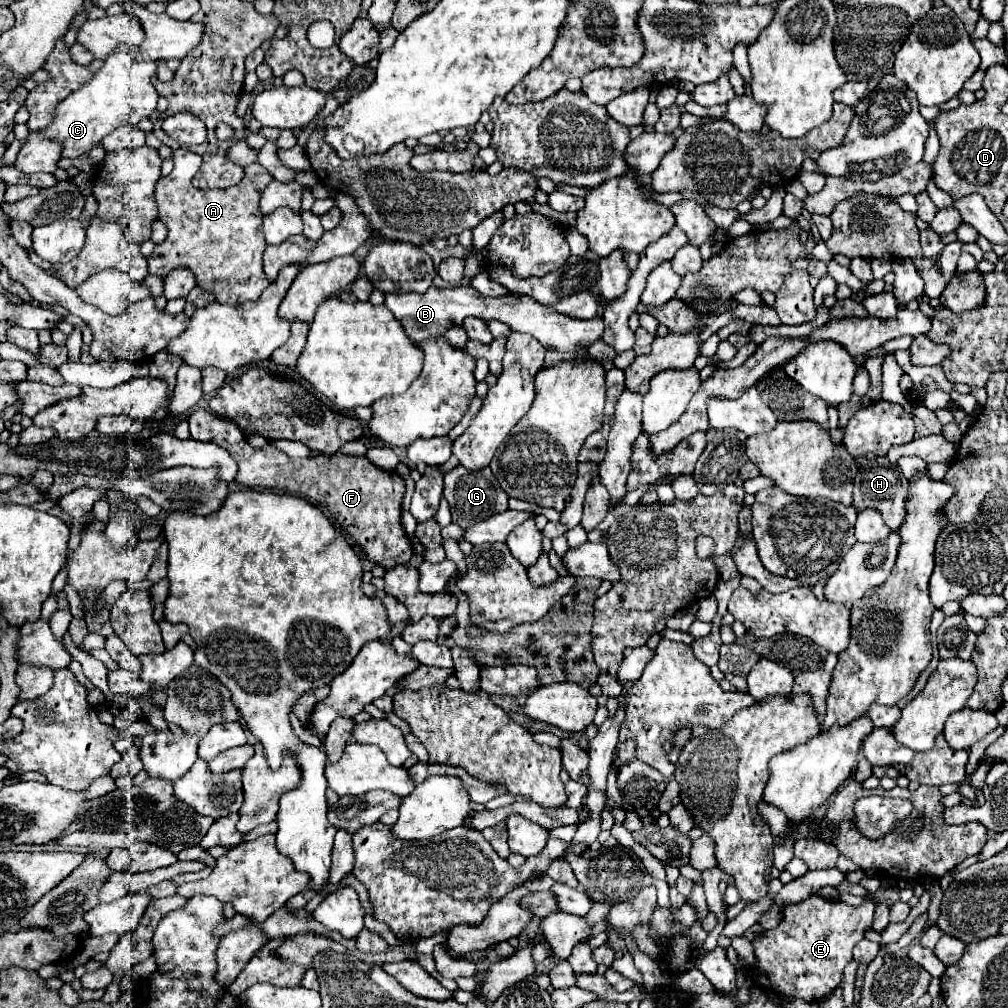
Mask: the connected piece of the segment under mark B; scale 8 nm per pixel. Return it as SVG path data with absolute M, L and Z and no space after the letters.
M431 286L423 294L385 294L385 306L395 314L395 318L401 322L403 330L409 334L413 342L421 342L425 338L439 338L443 336L449 328L461 326L463 318L475 316L483 320L501 320L513 330L523 330L531 336L535 336L545 348L557 348L561 352L571 352L579 360L585 360L585 354L577 350L577 344L585 346L587 350L595 340L603 336L603 320L601 318L591 318L591 320L577 320L577 318L567 318L565 314L559 314L557 310L551 310L547 306L541 306L529 296L517 296L517 294L507 294L499 298L489 298L479 294L471 286L457 286L457 288L435 288Z

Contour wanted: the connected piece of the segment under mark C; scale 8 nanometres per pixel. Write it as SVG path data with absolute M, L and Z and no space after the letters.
M115 50L105 58L101 70L79 90L71 92L55 108L55 118L51 126L43 128L41 134L47 140L61 144L61 156L77 158L87 154L97 146L109 132L125 126L137 124L157 108L157 90L153 88L153 76L157 74L155 62L137 62L127 50Z

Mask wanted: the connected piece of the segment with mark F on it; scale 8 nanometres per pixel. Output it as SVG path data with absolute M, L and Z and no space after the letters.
M197 408L187 416L191 438L201 442L213 442L225 448L231 458L235 458L239 472L235 476L237 484L247 488L275 490L287 494L299 494L311 504L327 510L333 520L345 530L365 552L367 560L383 566L385 570L407 564L413 556L413 544L405 530L401 528L401 502L405 496L405 480L395 470L383 470L369 462L365 456L311 456L293 460L273 446L251 448L245 434L231 422L211 410Z

